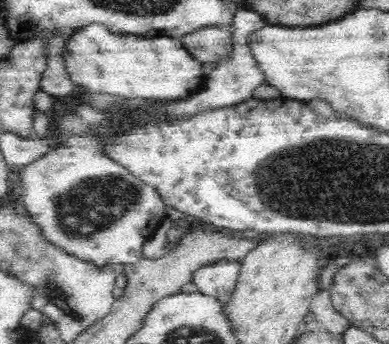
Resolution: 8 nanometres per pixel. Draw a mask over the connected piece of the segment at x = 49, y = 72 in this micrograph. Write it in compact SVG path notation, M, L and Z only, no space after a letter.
M58 38L52 40L52 46L48 51L48 64L40 77L39 91L50 94L53 97L68 96L74 88L70 73L66 72L66 62L62 56L62 44Z

